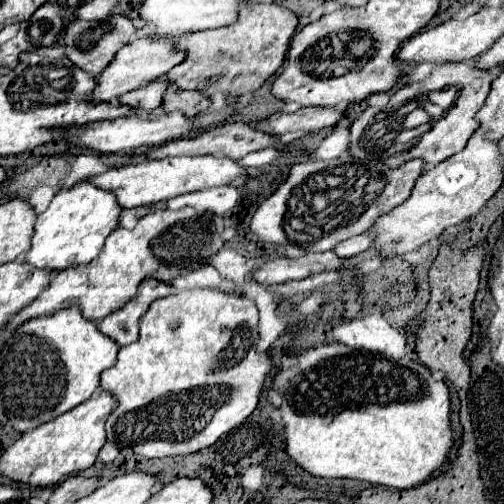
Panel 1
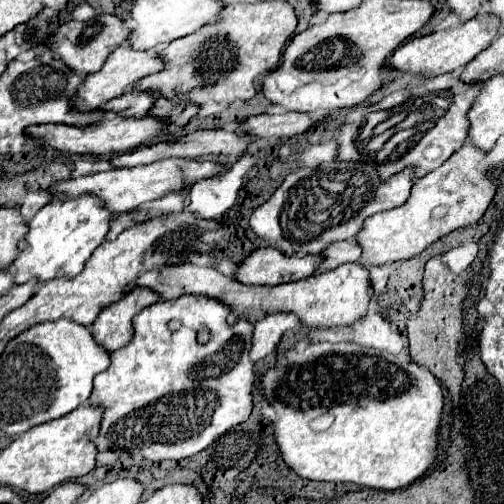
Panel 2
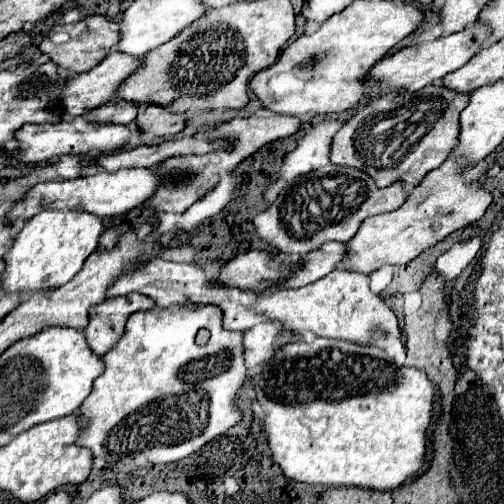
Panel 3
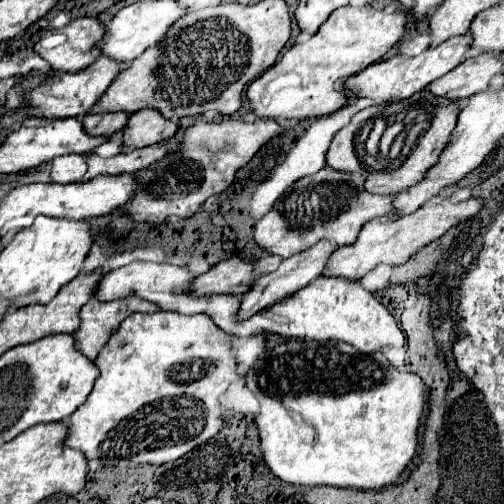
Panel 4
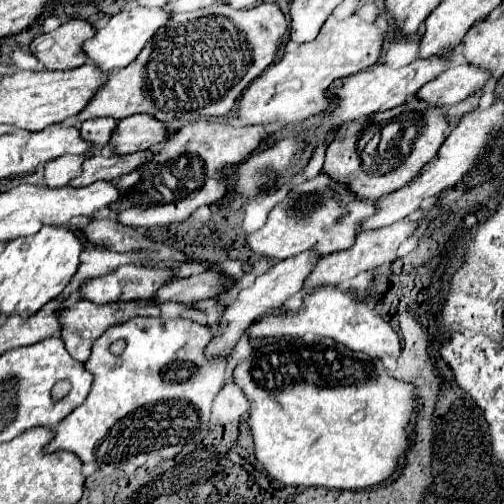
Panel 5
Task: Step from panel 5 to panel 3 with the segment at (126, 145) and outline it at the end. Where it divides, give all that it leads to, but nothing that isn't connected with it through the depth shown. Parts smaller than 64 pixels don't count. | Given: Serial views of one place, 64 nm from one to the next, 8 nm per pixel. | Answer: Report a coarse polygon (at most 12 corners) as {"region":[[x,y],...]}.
{"region":[[158,104],[140,110],[136,124],[154,136],[174,136],[186,114]]}

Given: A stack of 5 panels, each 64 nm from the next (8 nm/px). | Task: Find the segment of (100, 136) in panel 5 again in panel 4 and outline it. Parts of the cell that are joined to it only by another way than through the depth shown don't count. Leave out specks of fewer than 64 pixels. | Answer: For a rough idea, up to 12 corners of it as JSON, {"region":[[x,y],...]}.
{"region":[[126,112],[86,114],[88,134],[114,134],[124,130]]}

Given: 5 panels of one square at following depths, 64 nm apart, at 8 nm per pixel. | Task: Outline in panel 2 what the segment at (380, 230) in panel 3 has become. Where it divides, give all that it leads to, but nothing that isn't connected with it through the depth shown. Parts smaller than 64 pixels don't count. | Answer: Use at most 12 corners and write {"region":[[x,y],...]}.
{"region":[[464,144],[356,242],[376,266],[408,260],[482,218],[496,194]]}

